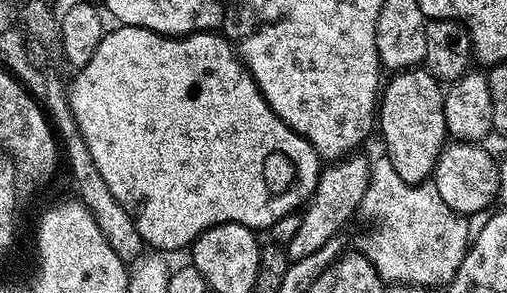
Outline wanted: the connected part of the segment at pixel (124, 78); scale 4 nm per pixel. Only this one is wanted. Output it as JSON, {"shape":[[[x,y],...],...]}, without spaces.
{"shape":[[[115,25],[100,40],[100,48],[92,55],[92,60],[84,64],[71,82],[68,82],[70,107],[84,136],[84,144],[88,144],[88,152],[92,152],[92,160],[96,160],[96,168],[100,168],[100,176],[104,176],[112,196],[120,200],[124,212],[132,216],[136,224],[136,232],[140,232],[143,243],[158,252],[170,250],[185,251],[201,234],[216,224],[225,222],[239,222],[250,227],[255,232],[265,231],[280,216],[288,216],[288,212],[305,207],[309,202],[318,183],[320,173],[320,159],[318,154],[264,100],[256,80],[246,70],[246,65],[238,59],[238,54],[230,45],[229,40],[218,32],[203,32],[201,34],[183,34],[181,36],[167,36],[145,30],[139,26]]]}

